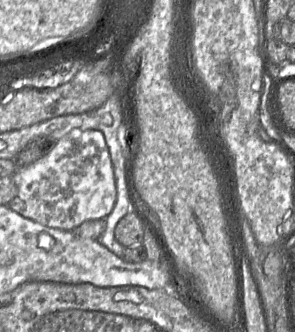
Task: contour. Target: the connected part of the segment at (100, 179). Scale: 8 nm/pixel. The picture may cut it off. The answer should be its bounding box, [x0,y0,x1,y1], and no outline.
[29,129,117,227]

